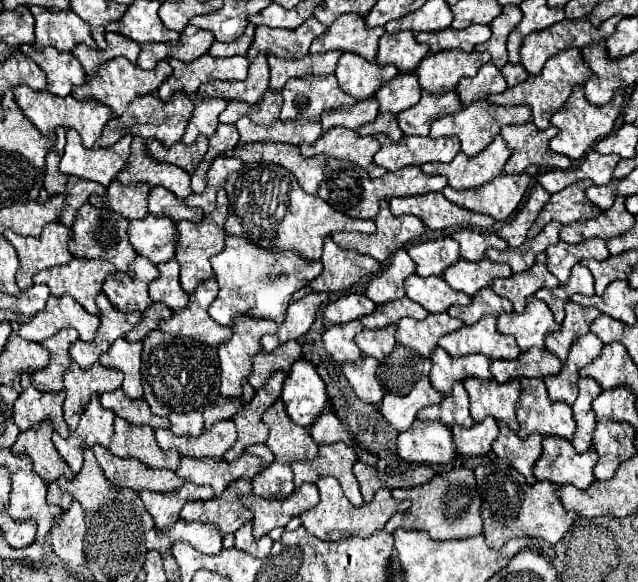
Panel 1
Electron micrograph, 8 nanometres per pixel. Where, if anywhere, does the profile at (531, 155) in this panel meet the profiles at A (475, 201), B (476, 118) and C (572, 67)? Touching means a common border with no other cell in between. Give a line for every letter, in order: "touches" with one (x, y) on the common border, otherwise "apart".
A: touches (514, 175)
B: touches (513, 124)
C: touches (538, 128)

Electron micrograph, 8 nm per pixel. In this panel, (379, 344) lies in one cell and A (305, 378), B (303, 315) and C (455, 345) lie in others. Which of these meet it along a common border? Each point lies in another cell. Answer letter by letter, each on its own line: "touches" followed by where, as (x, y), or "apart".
A: apart
B: apart
C: apart

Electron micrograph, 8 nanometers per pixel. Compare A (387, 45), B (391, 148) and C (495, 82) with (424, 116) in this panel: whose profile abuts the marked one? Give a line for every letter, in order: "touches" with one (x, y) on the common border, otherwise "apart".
A: apart
B: touches (415, 135)
C: touches (459, 99)

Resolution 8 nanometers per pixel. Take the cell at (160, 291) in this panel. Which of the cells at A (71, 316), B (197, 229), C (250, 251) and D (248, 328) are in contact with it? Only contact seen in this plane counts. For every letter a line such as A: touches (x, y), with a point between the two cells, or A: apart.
A: apart
B: touches (179, 279)
C: apart
D: apart

